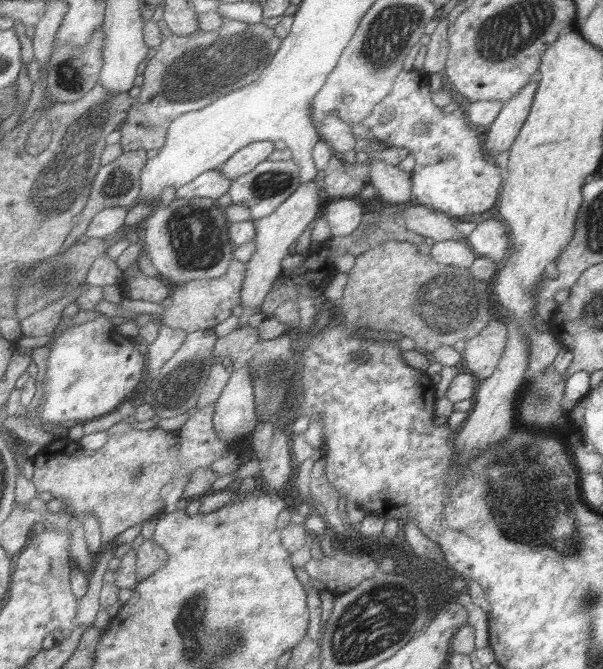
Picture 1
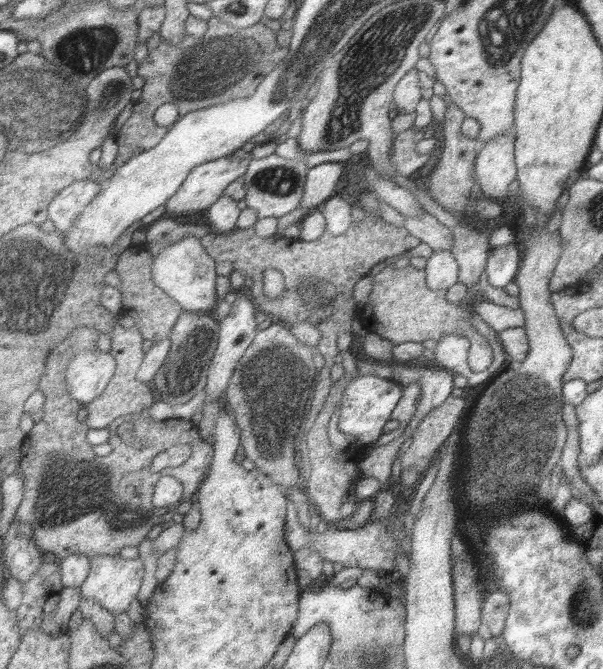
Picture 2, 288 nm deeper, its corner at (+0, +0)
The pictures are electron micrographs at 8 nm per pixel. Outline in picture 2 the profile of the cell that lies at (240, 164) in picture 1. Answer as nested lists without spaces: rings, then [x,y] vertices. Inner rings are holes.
[[[235,150],[233,154],[229,156],[221,156],[219,160],[211,160],[211,162],[205,162],[205,164],[199,164],[195,166],[189,176],[183,180],[183,184],[179,186],[179,190],[165,202],[165,216],[179,216],[179,214],[185,214],[185,212],[205,212],[209,210],[221,196],[223,196],[223,190],[233,182],[237,180],[239,176],[243,176],[249,168],[249,162],[253,160],[255,156],[251,152],[243,152],[243,150]]]

